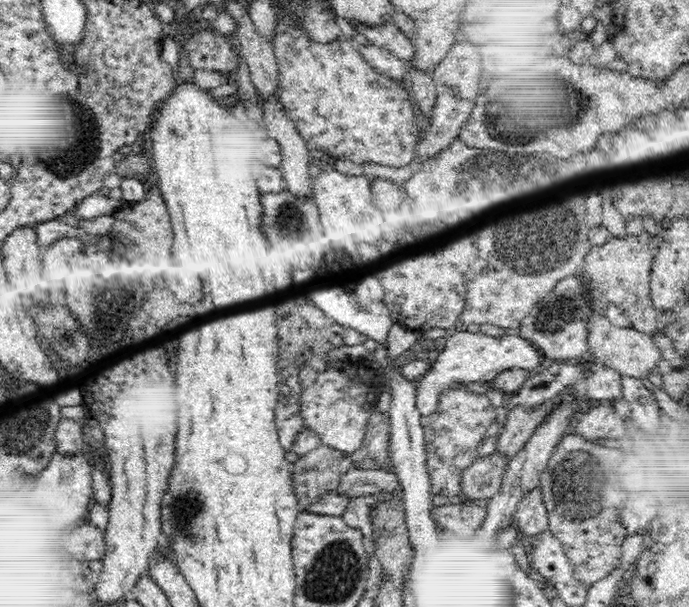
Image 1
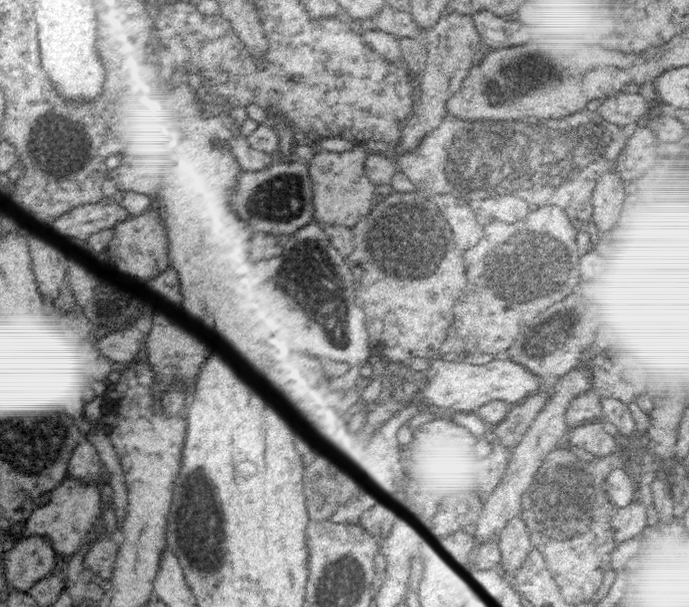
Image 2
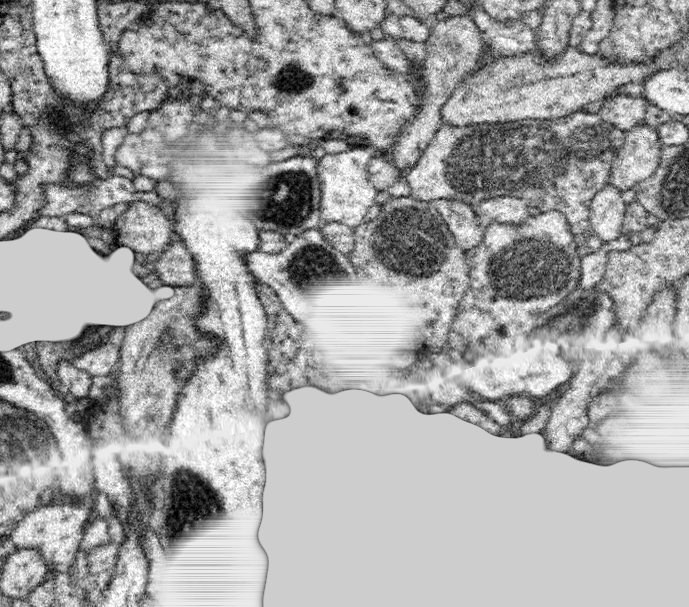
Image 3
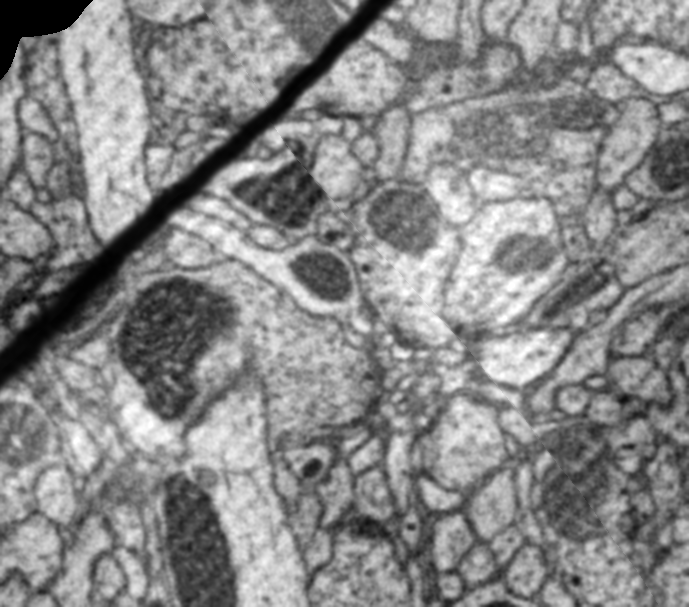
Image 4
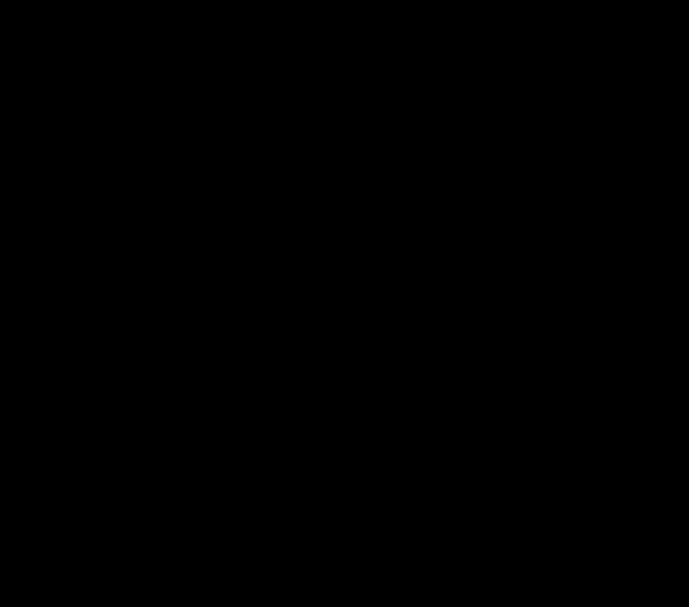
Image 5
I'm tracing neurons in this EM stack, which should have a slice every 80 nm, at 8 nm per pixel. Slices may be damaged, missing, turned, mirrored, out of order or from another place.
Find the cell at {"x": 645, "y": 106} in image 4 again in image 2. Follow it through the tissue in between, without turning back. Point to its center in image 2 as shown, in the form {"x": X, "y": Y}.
{"x": 640, "y": 153}

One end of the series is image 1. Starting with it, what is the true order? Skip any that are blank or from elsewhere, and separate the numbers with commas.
1, 2, 3, 4

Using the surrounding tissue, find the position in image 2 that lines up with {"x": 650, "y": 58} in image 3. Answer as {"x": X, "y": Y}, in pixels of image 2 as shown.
{"x": 651, "y": 54}

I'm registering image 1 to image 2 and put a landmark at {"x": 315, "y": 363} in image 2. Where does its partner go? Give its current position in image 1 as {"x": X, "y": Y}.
{"x": 340, "y": 327}

